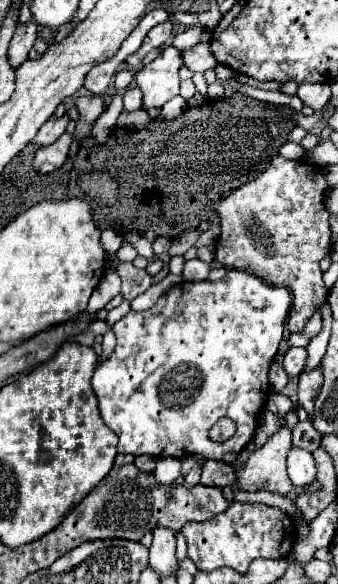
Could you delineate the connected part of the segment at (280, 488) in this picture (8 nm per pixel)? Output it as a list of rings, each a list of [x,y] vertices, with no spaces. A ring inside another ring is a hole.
[[[283,426],[263,448],[255,450],[245,468],[237,472],[241,490],[257,492],[269,490],[277,494],[289,494],[293,484],[287,476],[287,454],[291,448],[289,428]]]

